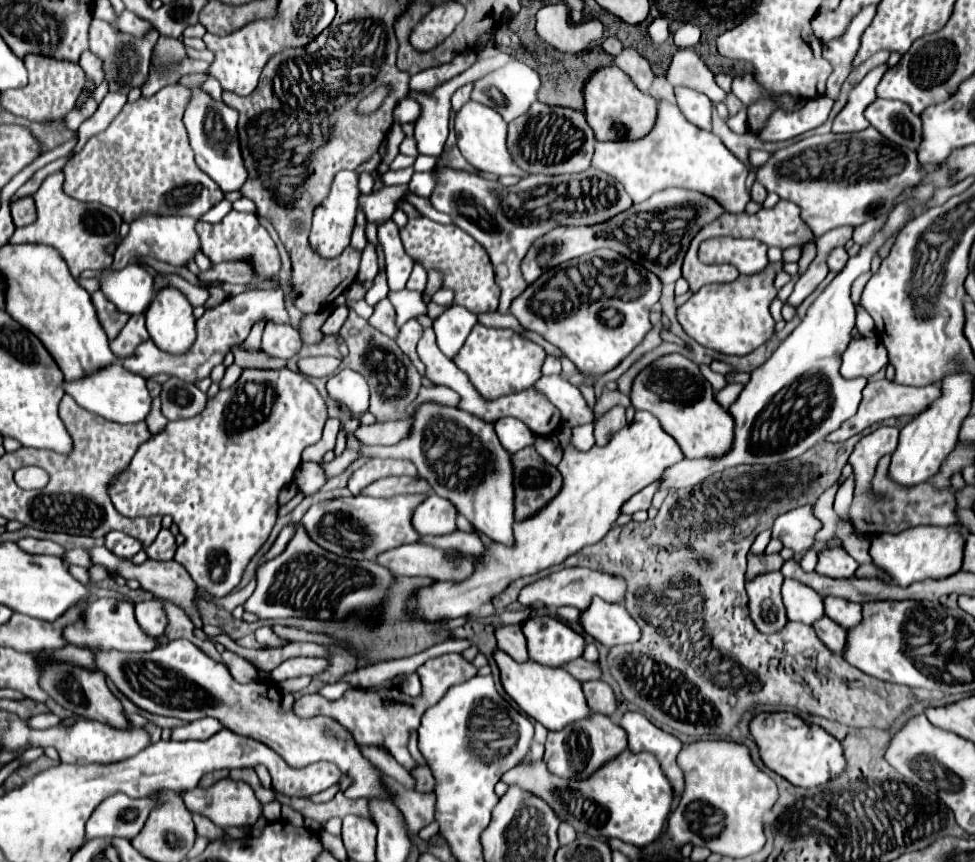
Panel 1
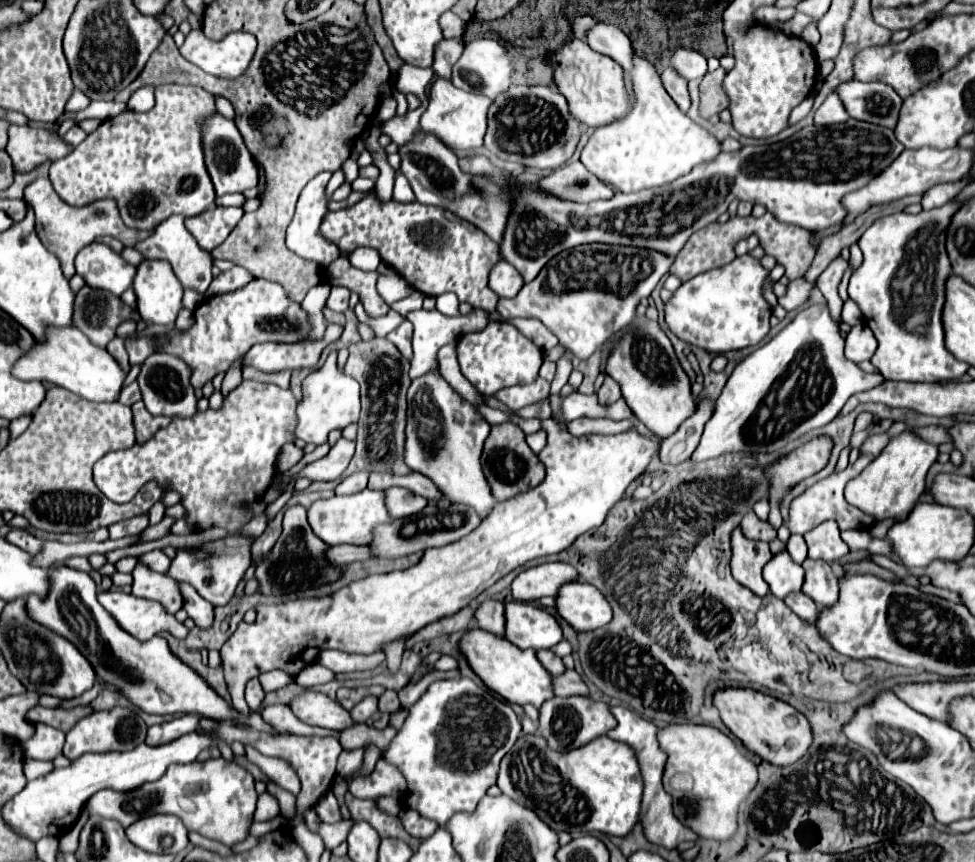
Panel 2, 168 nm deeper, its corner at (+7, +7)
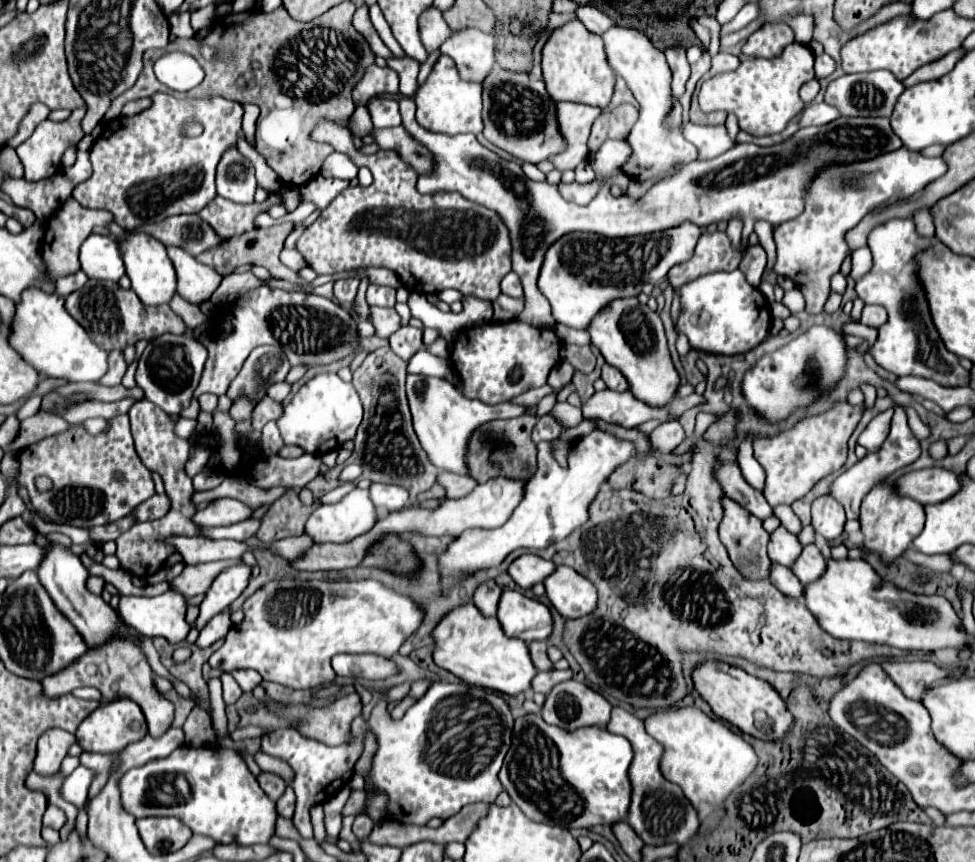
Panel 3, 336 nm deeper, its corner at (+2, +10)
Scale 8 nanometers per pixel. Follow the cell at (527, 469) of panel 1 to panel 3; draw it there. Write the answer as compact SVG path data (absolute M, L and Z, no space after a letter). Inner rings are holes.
M521 415L505 421L489 421L487 425L479 427L469 441L467 463L471 475L479 483L485 483L495 477L507 477L519 481L527 481L529 477L533 477L533 473L537 471L537 447L531 441L533 425L535 425L533 415Z

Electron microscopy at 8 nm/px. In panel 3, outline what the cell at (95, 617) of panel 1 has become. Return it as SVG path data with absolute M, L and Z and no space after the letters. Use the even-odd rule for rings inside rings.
M167 591L163 595L157 597L121 597L119 601L119 615L121 619L131 625L137 633L141 633L143 637L165 637L171 643L181 643L185 641L187 633L189 633L189 623L185 621L185 599L179 593Z

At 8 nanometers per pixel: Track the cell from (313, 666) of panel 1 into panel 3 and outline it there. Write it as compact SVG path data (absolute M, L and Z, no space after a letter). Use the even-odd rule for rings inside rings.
M375 653L363 655L335 655L333 671L339 677L363 677L363 679L387 679L397 673L397 667L391 659L385 659Z

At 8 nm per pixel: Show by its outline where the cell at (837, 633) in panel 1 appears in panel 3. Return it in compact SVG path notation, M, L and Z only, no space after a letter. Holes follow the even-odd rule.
M773 563L769 581L771 581L781 593L785 593L787 597L801 599L803 593L805 593L805 587L801 585L801 581L797 581L797 577L793 575L793 571L787 569L787 567L783 567L783 565L775 565L775 563Z

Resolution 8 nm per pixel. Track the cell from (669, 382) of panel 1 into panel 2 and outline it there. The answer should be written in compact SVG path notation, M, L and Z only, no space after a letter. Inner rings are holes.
M634 318L628 330L608 350L606 374L612 376L620 388L626 404L634 416L656 436L668 438L678 426L694 414L694 398L690 392L690 380L680 368L674 348L658 322L648 318Z

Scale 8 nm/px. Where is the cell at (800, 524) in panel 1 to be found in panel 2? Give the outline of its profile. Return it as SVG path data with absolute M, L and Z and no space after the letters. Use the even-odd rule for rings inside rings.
M894 422L894 424L890 426L890 430L884 432L884 434L872 434L872 436L862 444L862 448L860 448L860 458L858 458L854 464L850 464L850 466L848 466L846 470L842 470L842 472L834 472L832 476L828 476L828 478L816 482L816 484L810 486L804 494L800 494L798 498L792 500L792 504L790 504L790 520L786 522L788 528L790 528L790 532L792 532L792 534L806 534L808 530L816 528L816 526L822 524L824 520L836 520L838 526L840 526L840 530L868 530L868 528L874 524L874 520L872 520L868 514L860 512L858 508L854 508L852 504L848 504L848 502L844 500L844 486L846 486L852 478L856 478L856 476L886 448L886 444L890 442L892 436L898 436L898 434L902 434L902 432L908 430L908 428L914 428L914 432L918 432L928 444L936 444L936 446L938 446L938 444L942 444L942 442L950 442L950 436L948 436L948 432L946 432L942 426L924 426L924 428L920 428L920 426L908 426L906 422Z

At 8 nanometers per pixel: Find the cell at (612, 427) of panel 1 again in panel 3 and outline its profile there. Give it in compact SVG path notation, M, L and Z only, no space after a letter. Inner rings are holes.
M603 365L603 373L601 373L601 379L605 381L605 385L607 385L607 389L613 389L613 391L627 391L629 389L629 383L625 381L625 377L621 375L621 371L619 369L615 369L615 367L611 367L611 365Z

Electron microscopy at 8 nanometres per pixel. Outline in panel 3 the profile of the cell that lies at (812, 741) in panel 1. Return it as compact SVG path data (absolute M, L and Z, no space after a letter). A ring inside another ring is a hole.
M707 661L693 671L693 681L695 689L709 703L713 713L735 725L741 733L763 741L779 741L793 727L793 715L789 715L789 709L779 693L767 681L751 677L743 669L731 667L727 663Z

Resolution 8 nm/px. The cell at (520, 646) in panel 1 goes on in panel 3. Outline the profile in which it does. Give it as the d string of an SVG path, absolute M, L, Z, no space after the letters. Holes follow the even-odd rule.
M487 581L475 591L473 603L485 617L497 617L497 605L499 605L501 593L503 591L495 585L495 581Z

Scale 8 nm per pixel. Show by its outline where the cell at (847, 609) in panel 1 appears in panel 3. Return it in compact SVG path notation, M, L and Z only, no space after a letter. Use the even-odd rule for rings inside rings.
M813 543L803 547L803 553L799 555L797 563L793 565L793 573L797 575L797 579L803 585L817 581L817 577L821 577L821 573L825 573L825 569L827 569L827 561Z

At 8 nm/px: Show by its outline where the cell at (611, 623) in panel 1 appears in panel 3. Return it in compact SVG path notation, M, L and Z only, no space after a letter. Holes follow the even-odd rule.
M557 565L555 573L543 581L547 597L565 619L579 619L597 609L595 585L571 567Z

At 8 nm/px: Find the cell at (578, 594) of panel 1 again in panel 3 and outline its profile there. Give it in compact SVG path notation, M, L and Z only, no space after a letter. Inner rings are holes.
M521 555L509 567L511 579L521 589L531 589L537 583L543 583L545 577L549 577L553 571L555 571L555 563L541 559L537 555Z

